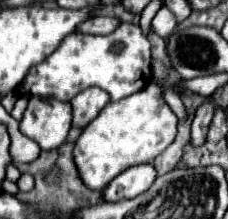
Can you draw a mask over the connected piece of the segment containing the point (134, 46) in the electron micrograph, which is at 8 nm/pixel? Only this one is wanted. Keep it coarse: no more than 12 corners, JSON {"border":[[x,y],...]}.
{"border":[[136,24],[68,34],[16,94],[70,102],[98,86],[118,102],[152,80]]}

